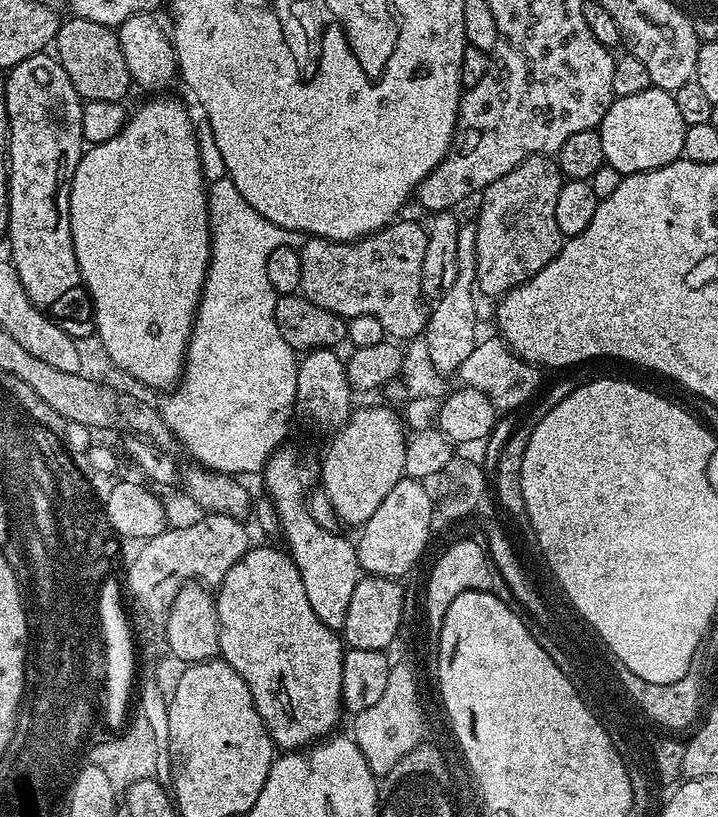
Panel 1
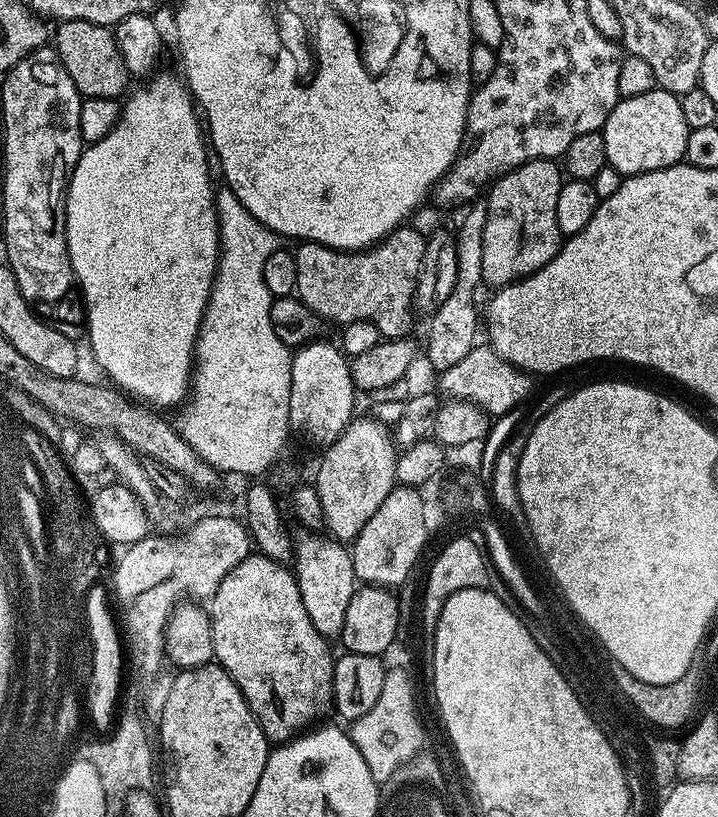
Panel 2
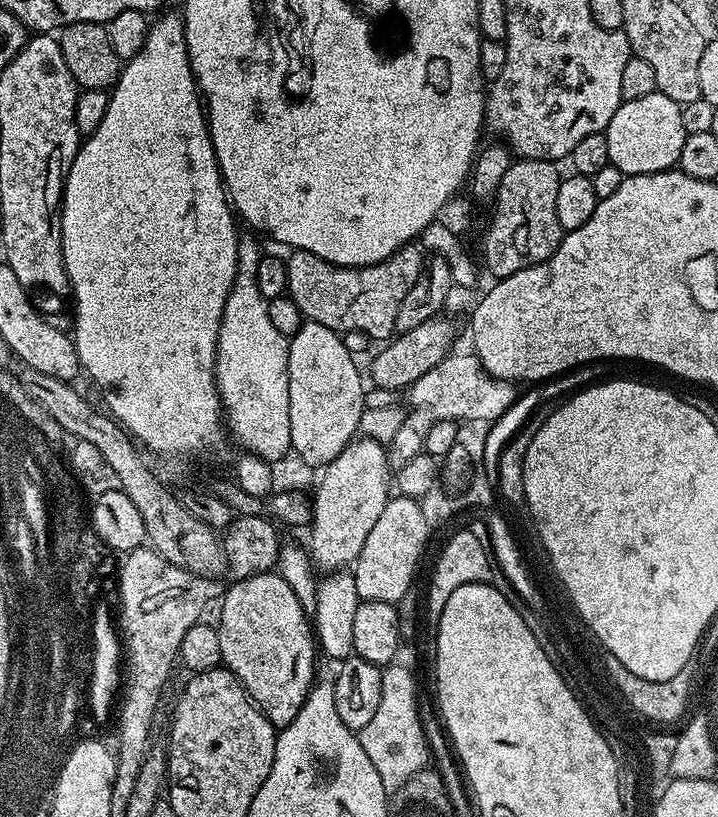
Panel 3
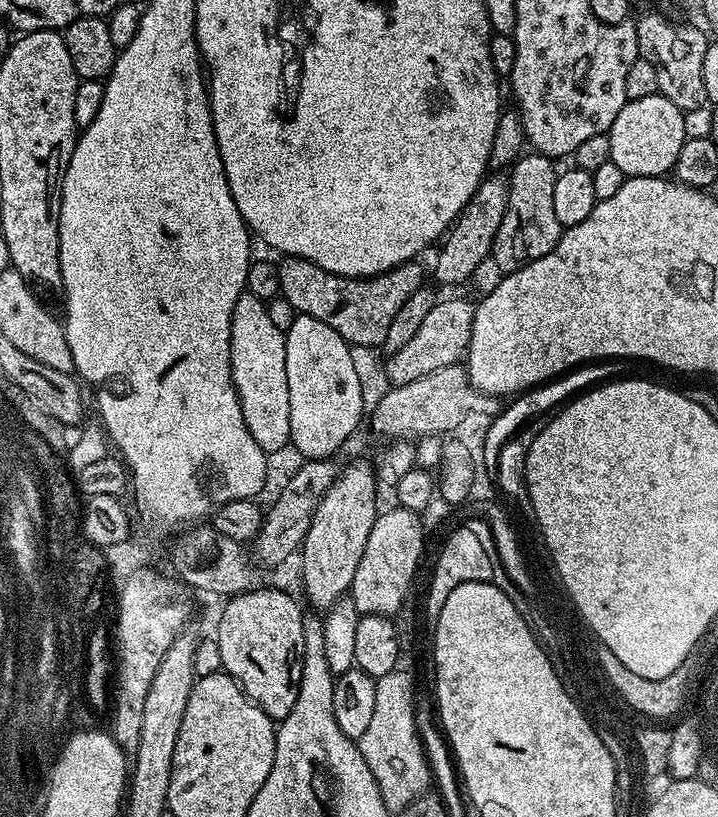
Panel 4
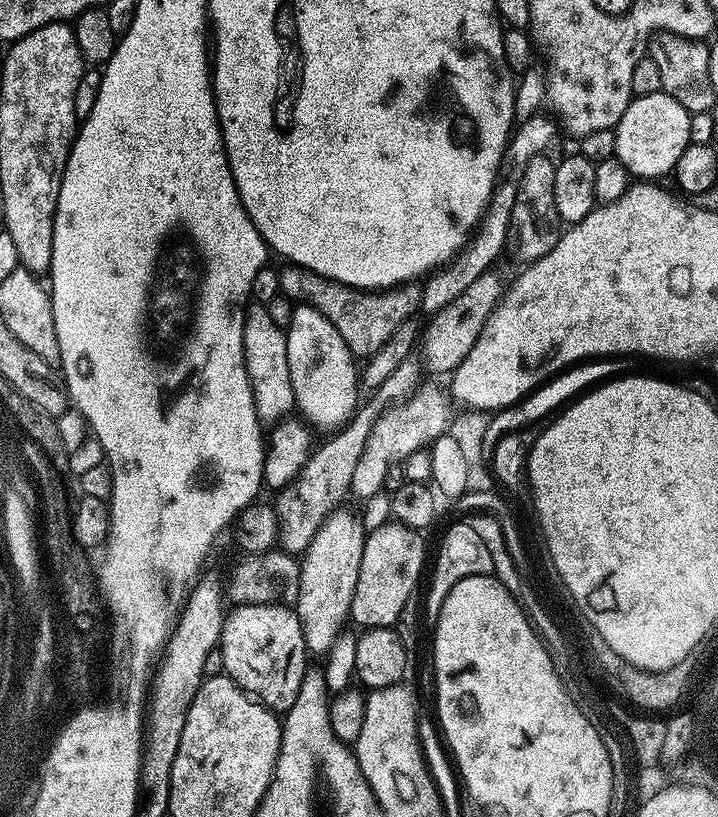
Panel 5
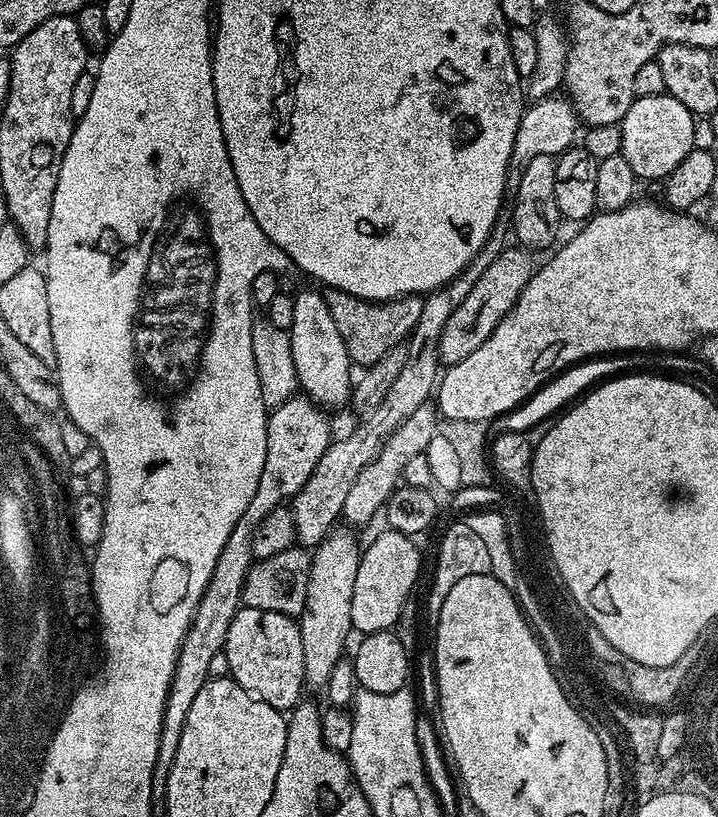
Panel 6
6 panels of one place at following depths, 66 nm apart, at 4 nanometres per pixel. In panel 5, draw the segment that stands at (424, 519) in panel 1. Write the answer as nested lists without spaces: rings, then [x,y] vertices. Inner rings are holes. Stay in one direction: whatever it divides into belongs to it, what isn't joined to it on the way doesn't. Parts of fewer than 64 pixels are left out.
[[[399,522],[378,526],[365,535],[358,586],[352,599],[352,624],[360,624],[361,629],[390,628],[395,625],[407,599],[417,591],[416,583],[424,568],[424,544],[420,536],[417,529],[407,528]]]

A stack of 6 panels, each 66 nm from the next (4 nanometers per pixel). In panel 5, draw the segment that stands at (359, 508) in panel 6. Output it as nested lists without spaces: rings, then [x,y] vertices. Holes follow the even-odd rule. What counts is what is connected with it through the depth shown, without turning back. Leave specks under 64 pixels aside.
[[[425,383],[417,387],[407,398],[385,408],[374,422],[370,434],[366,438],[366,446],[362,450],[362,458],[358,458],[358,466],[354,466],[352,492],[361,498],[376,498],[381,495],[387,471],[399,465],[414,450],[428,448],[435,440],[449,431],[449,423],[454,416],[454,409],[448,405],[450,396],[434,385]]]

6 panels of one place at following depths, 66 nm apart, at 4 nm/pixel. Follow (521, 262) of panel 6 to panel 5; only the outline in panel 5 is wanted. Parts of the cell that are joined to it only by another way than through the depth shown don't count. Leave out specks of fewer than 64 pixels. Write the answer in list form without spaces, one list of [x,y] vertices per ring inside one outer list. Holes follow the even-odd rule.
[[[492,270],[485,272],[482,278],[478,278],[478,282],[470,285],[470,290],[458,294],[458,298],[442,306],[442,310],[431,313],[429,320],[432,321],[423,325],[418,341],[418,352],[424,355],[422,364],[427,371],[429,368],[432,372],[451,374],[462,362],[462,358],[470,354],[474,342],[478,342],[478,334],[482,334],[482,326],[502,299],[502,284],[500,288],[500,280],[494,273]]]

